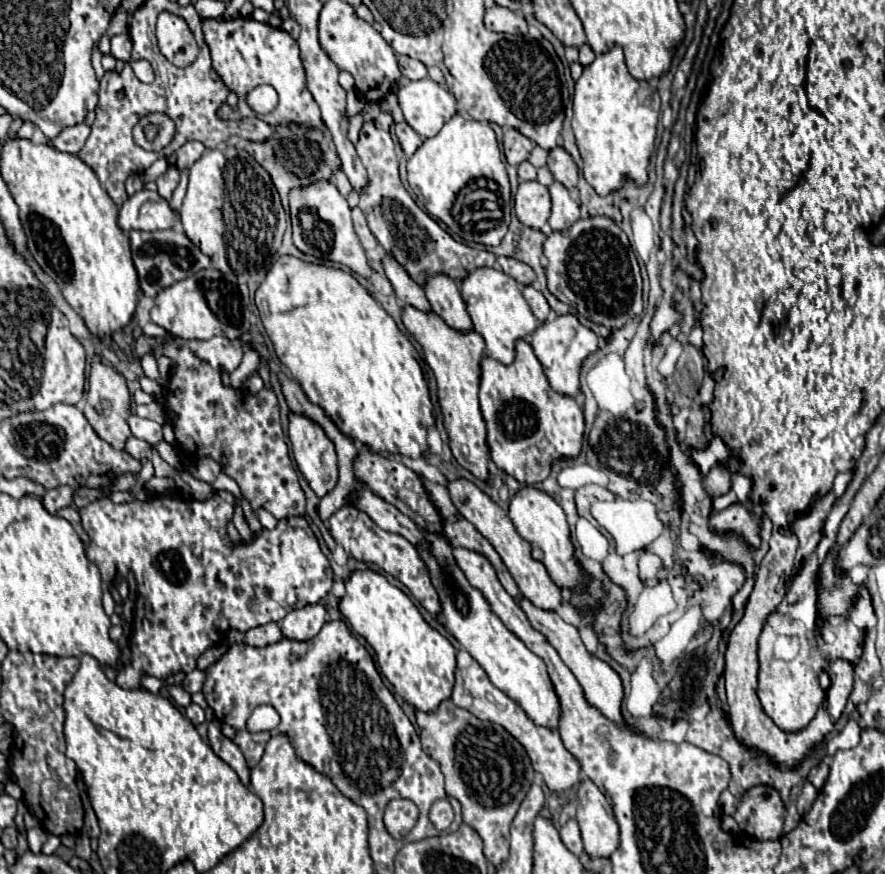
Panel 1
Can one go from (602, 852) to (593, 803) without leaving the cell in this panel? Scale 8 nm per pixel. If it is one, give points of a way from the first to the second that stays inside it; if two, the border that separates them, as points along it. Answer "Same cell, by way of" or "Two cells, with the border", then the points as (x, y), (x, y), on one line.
Same cell, by way of (595, 828)

